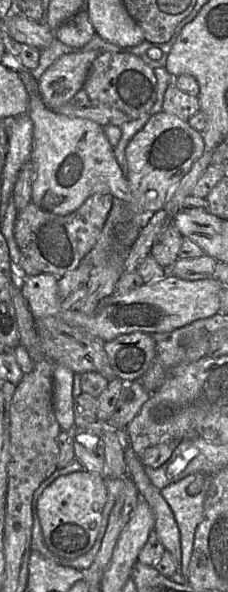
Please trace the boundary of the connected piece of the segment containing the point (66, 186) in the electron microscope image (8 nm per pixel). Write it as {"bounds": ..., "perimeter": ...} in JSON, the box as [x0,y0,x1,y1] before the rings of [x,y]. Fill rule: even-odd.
{"bounds":[19,65,132,215],"perimeter":[[[23,65],[19,72],[29,94],[28,114],[33,121],[32,155],[36,178],[33,183],[32,202],[57,215],[68,215],[77,210],[91,195],[108,193],[126,203],[132,201],[129,182],[119,166],[113,147],[104,134],[103,127],[84,118],[68,117],[49,110],[43,103],[39,85],[32,71]]]}

